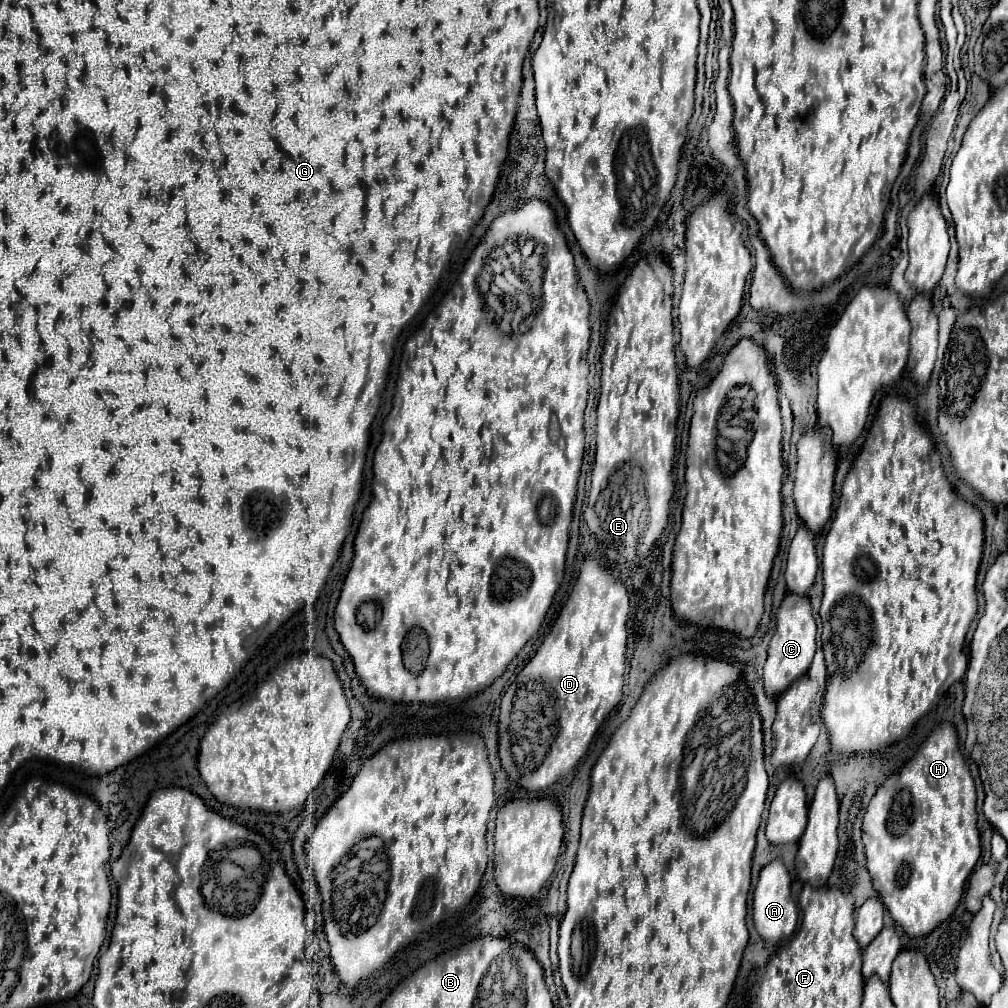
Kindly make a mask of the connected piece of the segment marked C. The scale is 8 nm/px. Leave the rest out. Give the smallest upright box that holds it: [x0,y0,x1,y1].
[763,592,817,696]

